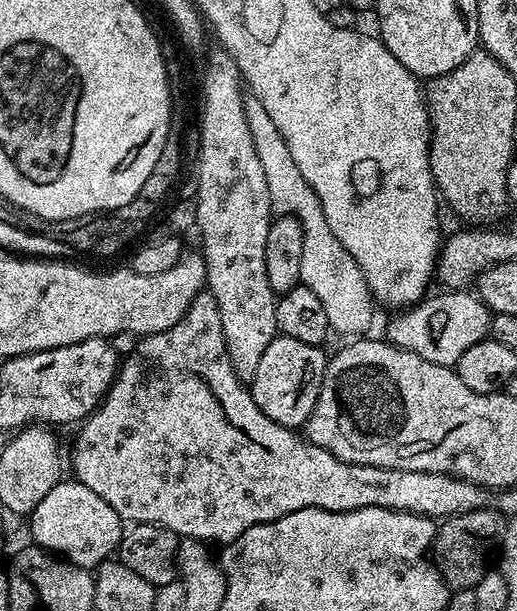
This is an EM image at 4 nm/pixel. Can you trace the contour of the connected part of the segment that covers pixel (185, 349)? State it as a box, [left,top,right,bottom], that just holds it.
[74,289,491,545]

